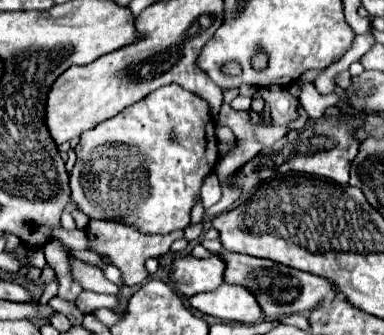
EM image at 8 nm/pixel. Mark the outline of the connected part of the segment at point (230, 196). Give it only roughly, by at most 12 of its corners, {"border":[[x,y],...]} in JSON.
{"border":[[222,187],[222,199],[206,209],[204,221],[238,203],[236,189]]}

